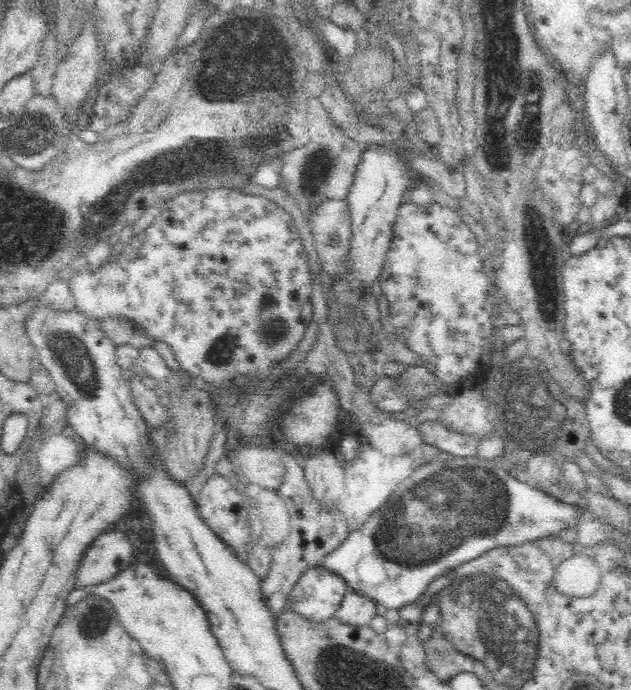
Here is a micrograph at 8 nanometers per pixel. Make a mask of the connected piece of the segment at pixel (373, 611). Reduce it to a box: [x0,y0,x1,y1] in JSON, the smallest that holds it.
[334,585,383,625]

